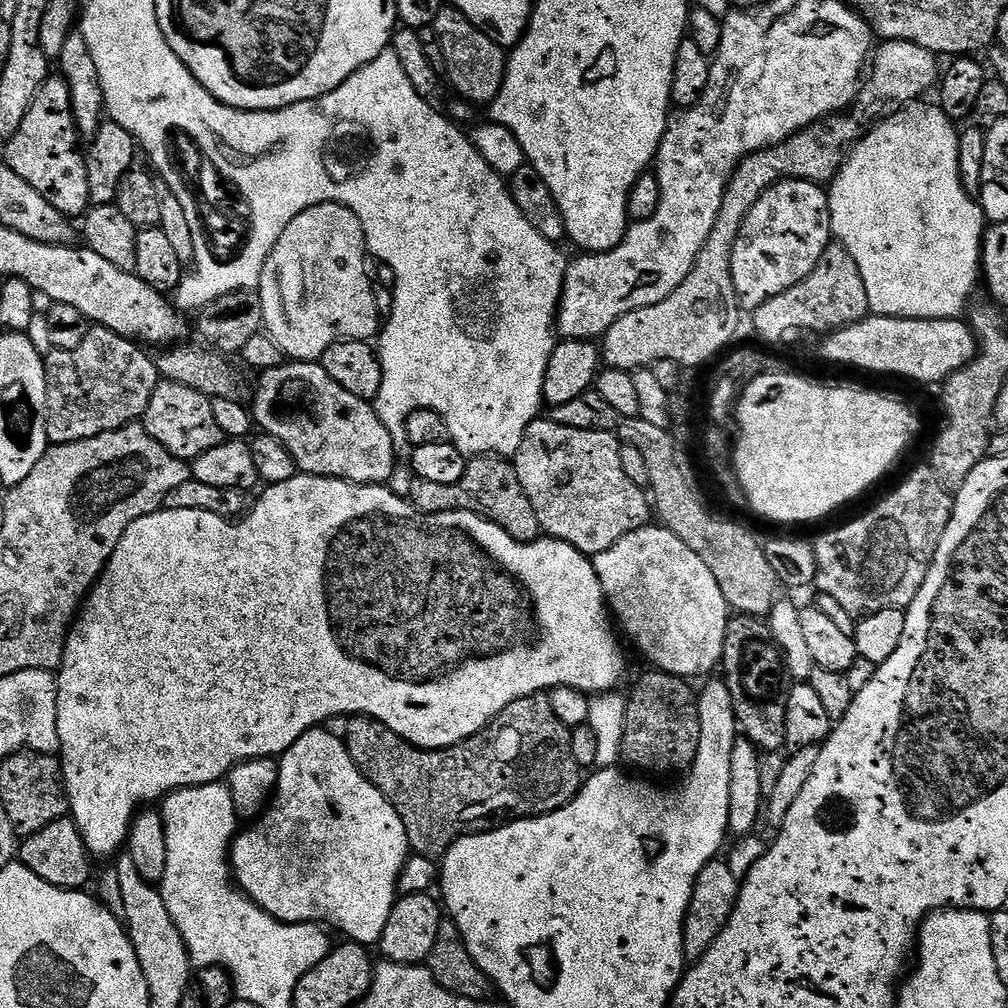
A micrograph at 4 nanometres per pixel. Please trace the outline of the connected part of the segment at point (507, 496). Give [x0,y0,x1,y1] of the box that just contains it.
[407,455,541,542]

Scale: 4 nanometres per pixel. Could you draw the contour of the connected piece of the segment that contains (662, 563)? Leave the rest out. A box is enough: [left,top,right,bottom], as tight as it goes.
[591,526,730,678]

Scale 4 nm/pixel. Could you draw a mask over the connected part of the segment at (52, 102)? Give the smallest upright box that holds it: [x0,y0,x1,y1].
[6,75,90,218]

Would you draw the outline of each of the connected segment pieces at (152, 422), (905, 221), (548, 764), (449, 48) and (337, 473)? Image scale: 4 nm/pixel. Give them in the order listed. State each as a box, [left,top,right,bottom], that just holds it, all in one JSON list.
[[142,379,226,462],[827,102,986,320],[344,694,582,858],[430,6,508,105],[250,362,397,484]]

